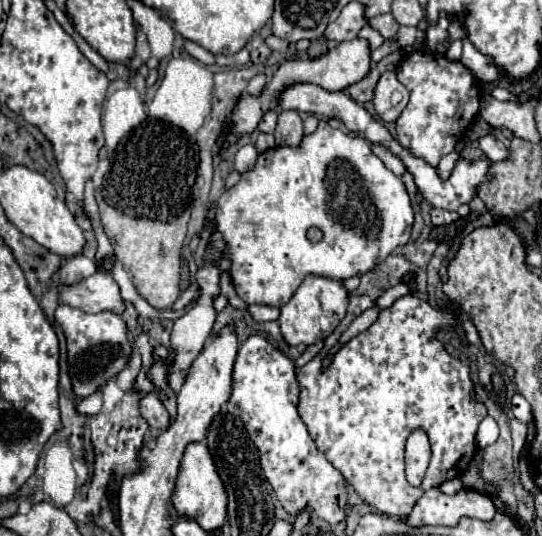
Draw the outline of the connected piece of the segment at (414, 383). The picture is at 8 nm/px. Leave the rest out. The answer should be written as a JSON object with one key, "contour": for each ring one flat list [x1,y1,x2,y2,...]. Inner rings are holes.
{"contour":[[412,294,398,298,390,308,382,310,378,314,378,320,368,330,360,332,344,346,340,346,328,368,322,368,322,360,328,356,330,348,338,342,342,332,352,324,356,316,360,316,372,304,374,302,368,296,350,296,348,314,332,332,332,336,326,338,324,350,298,370,298,414,306,424,310,436,314,438,318,450,324,452,328,462,344,476,344,480,358,492,358,496,366,504,374,506,378,512,400,518,412,512,422,492,466,472,476,452,476,428,486,416,486,406,474,402,474,384,470,380,468,366,452,358,436,338,436,332,440,332,452,322,452,314,432,308,426,300,416,298],[416,428,422,428,426,432,432,446,430,466,418,488,408,484,404,474,404,446,408,436]]}

